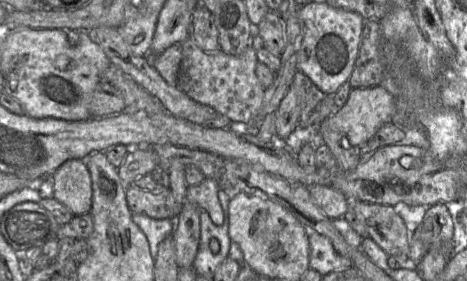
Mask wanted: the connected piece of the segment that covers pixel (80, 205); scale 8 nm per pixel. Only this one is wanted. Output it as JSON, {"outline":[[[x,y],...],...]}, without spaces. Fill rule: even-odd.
{"outline":[[[81,159],[65,161],[50,177],[53,183],[53,198],[67,207],[74,216],[91,211],[91,177]]]}

